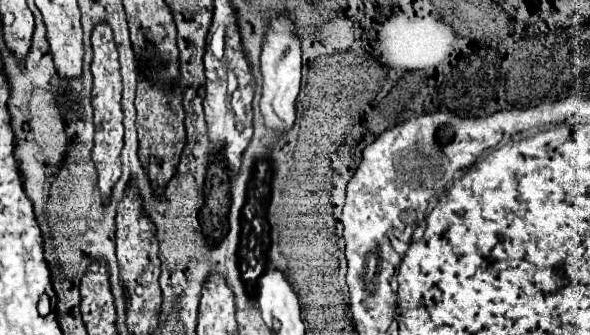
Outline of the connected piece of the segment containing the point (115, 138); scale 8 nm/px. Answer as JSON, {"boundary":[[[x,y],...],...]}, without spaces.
{"boundary":[[[99,22],[93,28],[93,62],[91,62],[91,74],[93,74],[92,106],[95,108],[95,148],[93,148],[93,160],[99,172],[99,190],[103,194],[103,200],[107,202],[111,196],[113,184],[121,176],[121,148],[123,148],[123,110],[121,110],[121,72],[119,72],[119,60],[117,60],[117,44],[113,40],[113,32],[107,22]]]}

